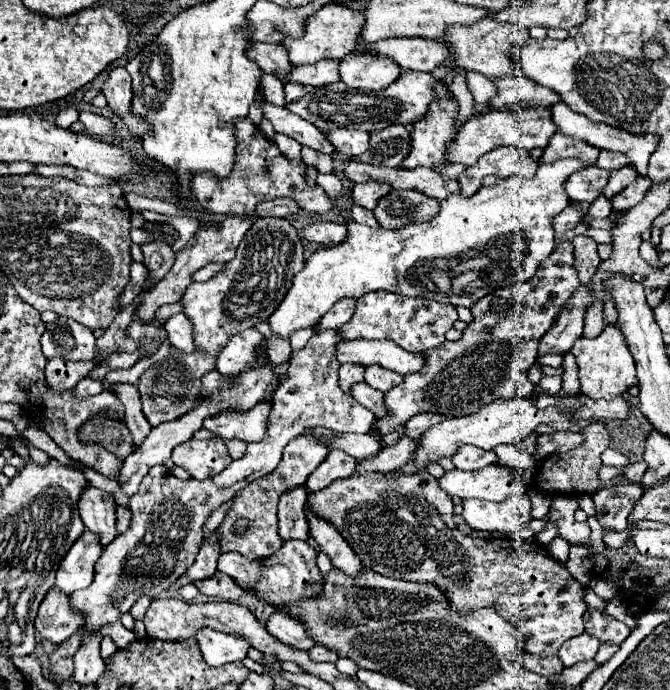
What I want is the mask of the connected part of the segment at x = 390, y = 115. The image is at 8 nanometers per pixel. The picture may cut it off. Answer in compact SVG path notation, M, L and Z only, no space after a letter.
M402 72L400 78L380 92L358 92L350 90L346 84L336 82L328 86L314 88L294 104L286 104L286 108L300 118L314 124L322 134L328 134L334 128L362 128L366 132L374 132L378 128L386 128L392 124L412 124L426 116L430 98L436 96L434 84L440 82L428 72Z

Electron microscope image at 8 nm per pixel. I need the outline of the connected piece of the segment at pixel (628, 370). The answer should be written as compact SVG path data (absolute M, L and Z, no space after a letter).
M612 324L606 326L606 330L598 338L592 338L592 340L578 338L570 352L576 356L582 394L592 400L600 400L600 398L612 400L616 396L622 396L624 392L628 392L632 386L638 384L636 364L628 350L628 344L626 344L622 332L618 328L614 328Z

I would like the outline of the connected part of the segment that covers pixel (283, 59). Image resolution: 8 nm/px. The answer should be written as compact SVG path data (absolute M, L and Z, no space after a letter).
M252 42L248 56L262 68L264 74L290 74L292 64L286 56L286 48L280 44L262 44L262 42Z

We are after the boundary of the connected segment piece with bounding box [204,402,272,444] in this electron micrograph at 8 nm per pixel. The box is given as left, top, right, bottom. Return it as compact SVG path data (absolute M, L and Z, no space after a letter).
M260 402L250 412L246 412L246 416L234 416L234 412L226 412L226 416L212 416L210 420L204 420L204 428L224 442L232 438L238 438L246 444L258 442L266 432L270 408L270 404Z

